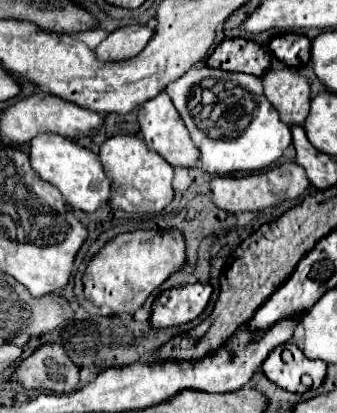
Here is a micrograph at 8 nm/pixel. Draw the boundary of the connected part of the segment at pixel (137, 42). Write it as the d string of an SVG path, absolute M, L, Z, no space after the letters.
M132 23L124 25L116 31L112 31L98 47L96 55L102 61L124 61L134 55L138 55L148 41L152 39L154 29L144 23Z

